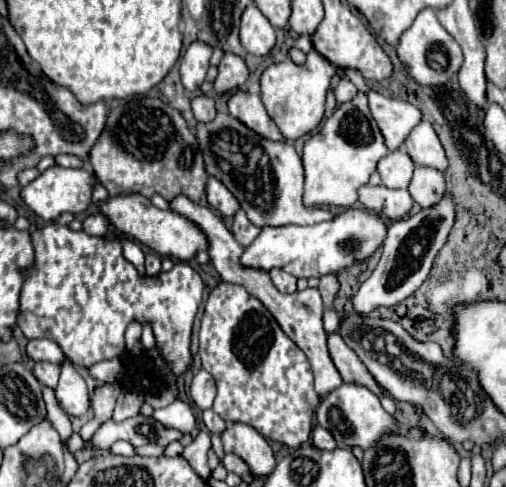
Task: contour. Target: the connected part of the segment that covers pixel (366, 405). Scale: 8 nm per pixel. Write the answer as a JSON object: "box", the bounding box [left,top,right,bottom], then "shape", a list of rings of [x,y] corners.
{"box":[316,384,398,450],"shape":[[[342,384],[336,390],[332,390],[320,402],[316,418],[318,418],[318,424],[334,436],[340,448],[358,446],[362,450],[368,450],[370,446],[374,446],[374,442],[378,442],[378,438],[382,438],[382,434],[398,432],[396,418],[380,406],[380,398],[372,394],[368,388],[356,386],[356,384]]]}

